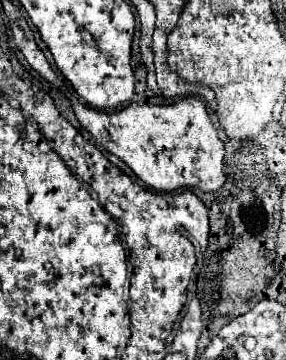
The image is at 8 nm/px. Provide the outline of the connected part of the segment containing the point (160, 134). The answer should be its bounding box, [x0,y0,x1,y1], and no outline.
[69,92,225,192]

